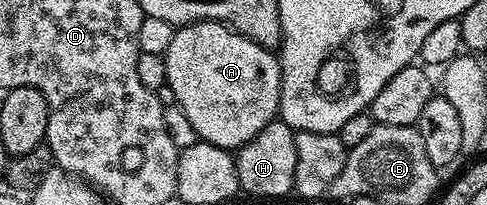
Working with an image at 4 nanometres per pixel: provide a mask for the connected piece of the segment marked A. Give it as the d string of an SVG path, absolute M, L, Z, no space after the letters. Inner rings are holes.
M195 21L187 23L185 27L177 28L172 37L172 45L168 45L166 54L166 87L174 94L176 102L182 106L182 115L190 122L190 127L195 131L197 138L204 143L211 143L217 147L223 147L228 152L237 152L239 147L243 147L264 125L268 125L274 119L279 118L278 106L280 105L280 93L282 92L282 65L279 56L269 47L262 47L256 41L252 41L247 35L241 35L233 27L221 21Z

